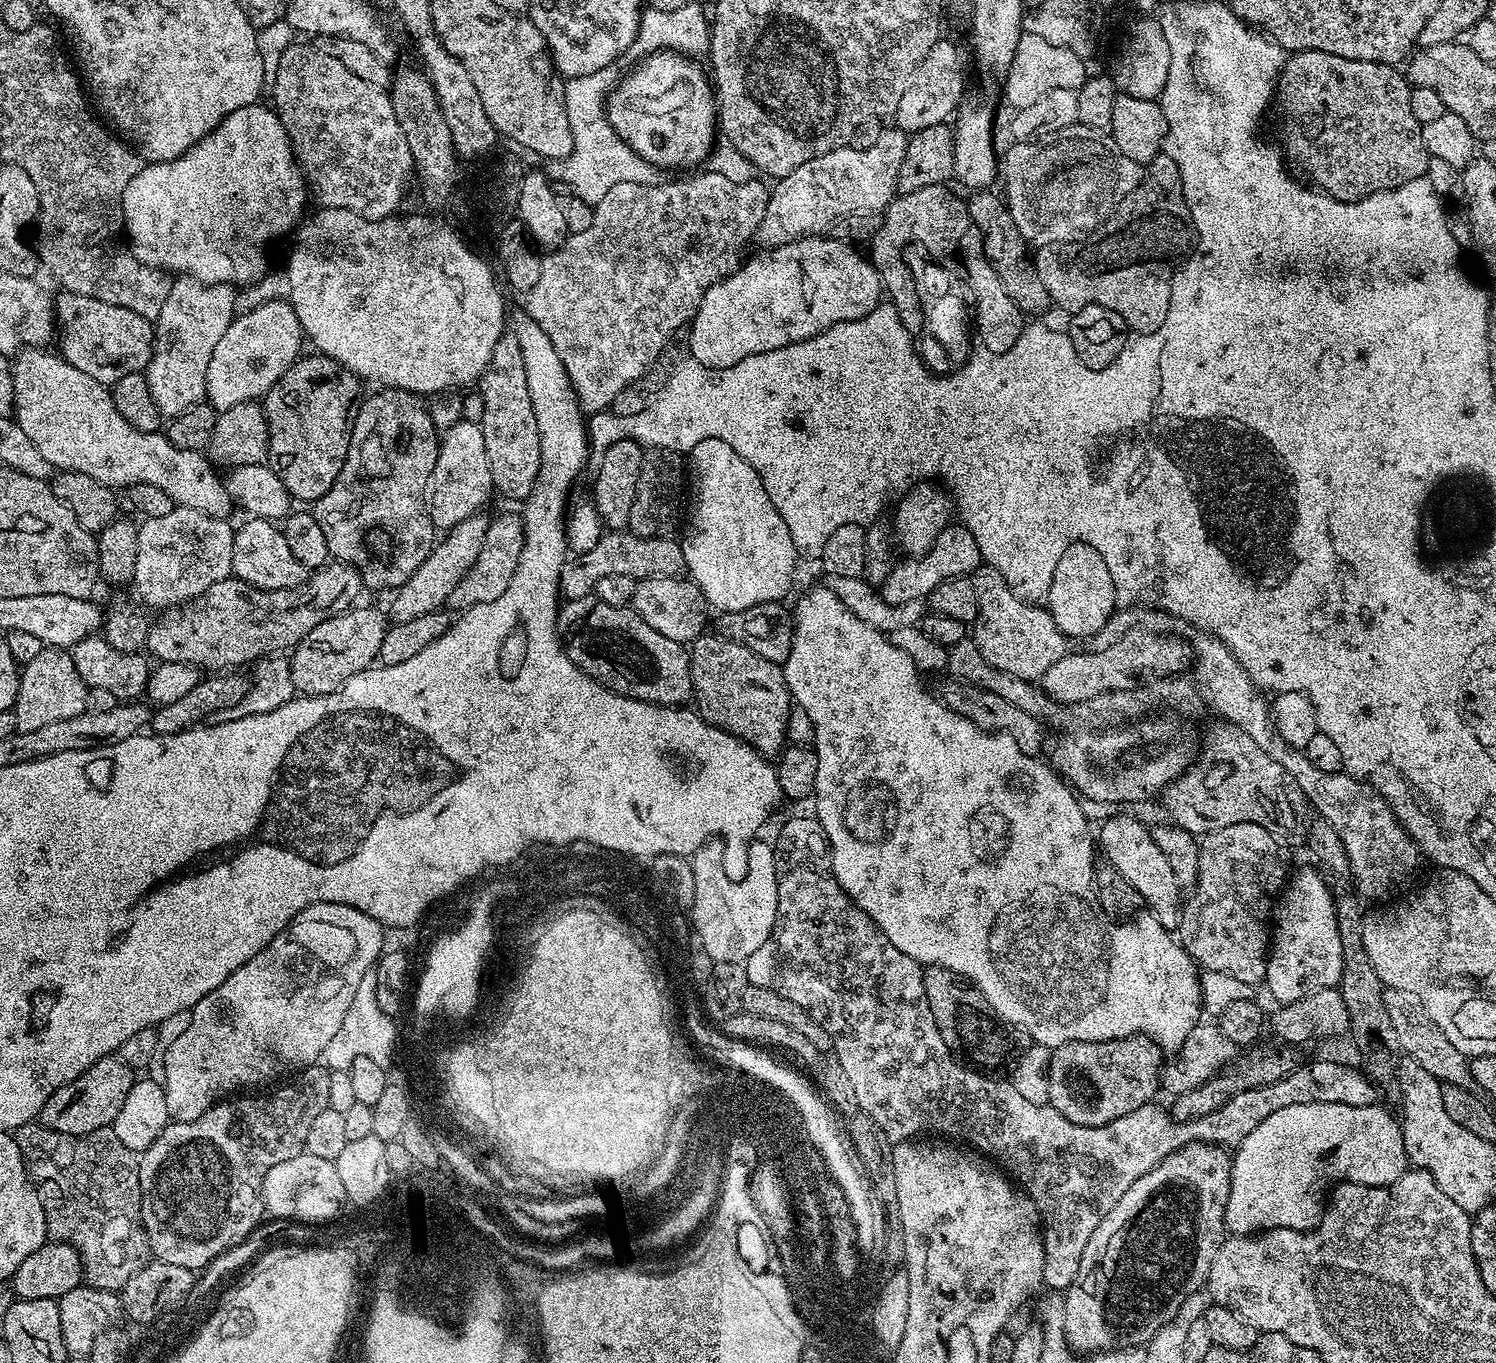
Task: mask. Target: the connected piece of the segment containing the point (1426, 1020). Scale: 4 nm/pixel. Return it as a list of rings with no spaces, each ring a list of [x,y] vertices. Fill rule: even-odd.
[[[1385,988],[1383,1002],[1389,1012],[1390,1022],[1393,1023],[1395,1037],[1398,1038],[1399,1049],[1403,1055],[1405,1052],[1415,1065],[1426,1070],[1442,1084],[1456,1085],[1468,1091],[1476,1088],[1469,1059],[1460,1050],[1455,1049],[1450,1038],[1439,1029],[1430,1014],[1426,1013],[1426,1008],[1422,1006],[1415,993]]]

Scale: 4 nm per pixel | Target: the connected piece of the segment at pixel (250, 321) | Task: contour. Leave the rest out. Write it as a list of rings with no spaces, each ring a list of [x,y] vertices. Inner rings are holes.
[[[273,299],[249,312],[239,313],[222,334],[214,354],[210,354],[210,370],[206,370],[207,403],[217,413],[238,406],[238,402],[259,401],[264,393],[286,374],[286,370],[301,355],[302,333],[298,314],[294,314],[287,299]]]

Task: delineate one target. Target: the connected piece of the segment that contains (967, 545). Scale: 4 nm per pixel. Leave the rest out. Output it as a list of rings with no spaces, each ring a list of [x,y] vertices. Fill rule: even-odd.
[[[950,526],[942,530],[942,534],[938,534],[934,546],[925,556],[908,558],[903,562],[905,564],[900,562],[895,565],[884,584],[878,588],[880,597],[891,604],[924,600],[932,593],[934,586],[959,576],[971,577],[982,564],[978,542],[974,542],[974,534],[970,534],[970,530],[963,526]]]

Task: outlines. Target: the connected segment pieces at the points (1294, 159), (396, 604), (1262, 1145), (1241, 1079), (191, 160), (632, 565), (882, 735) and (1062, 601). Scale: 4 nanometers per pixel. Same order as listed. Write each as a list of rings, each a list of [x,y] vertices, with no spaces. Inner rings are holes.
[[[1318,50],[1291,53],[1285,59],[1284,71],[1281,72],[1278,81],[1278,104],[1280,100],[1280,108],[1284,111],[1284,144],[1282,143],[1282,152],[1287,163],[1297,173],[1304,172],[1305,177],[1303,176],[1303,179],[1311,182],[1319,191],[1325,192],[1326,195],[1342,202],[1361,200],[1375,192],[1385,192],[1391,188],[1402,186],[1411,180],[1421,179],[1427,173],[1430,157],[1426,146],[1422,142],[1422,130],[1418,118],[1414,118],[1414,113],[1410,111],[1411,93],[1412,88],[1409,81],[1399,67],[1390,64],[1379,64],[1378,62],[1366,62],[1365,60],[1338,58],[1338,54],[1326,54]]]
[[[475,514],[447,529],[448,536],[433,547],[432,553],[406,578],[401,588],[395,589],[390,620],[392,624],[410,622],[410,618],[422,618],[422,614],[439,612],[448,604],[448,595],[458,586],[458,582],[476,565],[476,559],[484,549],[484,539],[488,536],[489,517]]]
[[[1379,1103],[1370,1106],[1307,1104],[1274,1110],[1266,1122],[1254,1126],[1254,1130],[1246,1134],[1232,1156],[1230,1192],[1224,1211],[1225,1229],[1232,1236],[1251,1236],[1266,1232],[1269,1228],[1308,1232],[1319,1224],[1326,1207],[1326,1189],[1333,1182],[1362,1186],[1393,1184],[1401,1174],[1409,1171],[1410,1161],[1406,1154],[1401,1121],[1397,1117],[1395,1120],[1386,1109],[1380,1107]]]
[[[1260,1046],[1253,1047],[1249,1056],[1237,1055],[1235,1060],[1229,1062],[1227,1066],[1215,1072],[1205,1084],[1198,1086],[1194,1090],[1186,1090],[1186,1094],[1175,1097],[1171,1101],[1170,1111],[1174,1120],[1193,1120],[1210,1115],[1214,1110],[1218,1110],[1234,1094],[1242,1094],[1242,1090],[1250,1090],[1258,1086],[1270,1086],[1282,1078],[1286,1078],[1298,1067],[1298,1059],[1291,1047],[1277,1047],[1277,1052],[1272,1048],[1260,1049]]]
[[[257,102],[250,106],[242,106],[242,110],[234,110],[234,114],[226,117],[213,132],[206,134],[206,138],[202,138],[190,150],[186,150],[173,160],[167,160],[161,164],[149,163],[147,166],[141,167],[138,175],[126,186],[124,226],[132,253],[140,260],[140,263],[148,264],[152,268],[163,268],[172,274],[187,274],[198,278],[203,284],[247,286],[263,279],[270,268],[267,258],[264,257],[263,244],[278,239],[287,228],[295,229],[298,221],[305,215],[304,203],[307,202],[308,196],[310,200],[310,188],[306,183],[304,173],[300,171],[300,165],[296,162],[296,156],[292,152],[292,143],[288,140],[286,126],[282,126],[275,110],[267,103],[265,104]]]
[[[608,530],[590,550],[575,553],[565,560],[560,571],[560,591],[565,601],[591,596],[598,586],[598,578],[609,574],[630,574],[637,582],[649,576],[680,576],[685,571],[684,549],[679,539],[651,536],[642,538],[627,530]]]
[[[827,586],[810,589],[797,602],[796,608],[794,607],[792,645],[790,646],[790,654],[782,661],[782,667],[784,669],[784,680],[788,684],[788,692],[792,695],[793,701],[802,710],[806,710],[806,714],[810,714],[810,722],[814,722],[814,734],[816,735],[814,747],[818,758],[818,782],[814,793],[814,801],[816,800],[814,815],[819,820],[828,839],[832,872],[836,875],[836,880],[842,886],[844,893],[853,900],[856,907],[862,909],[880,927],[882,934],[886,934],[886,938],[890,938],[890,942],[894,942],[894,946],[898,946],[898,950],[902,950],[902,954],[910,954],[910,958],[914,958],[922,966],[935,966],[958,973],[972,987],[977,988],[983,994],[986,1002],[992,1007],[992,1011],[1005,1025],[1017,1024],[1029,1036],[1029,1041],[1044,1044],[1050,1050],[1060,1048],[1062,1045],[1075,1040],[1098,1042],[1099,1040],[1117,1040],[1123,1036],[1149,1036],[1165,1053],[1175,1054],[1180,1051],[1181,1046],[1190,1034],[1190,1030],[1194,1030],[1194,1026],[1201,1023],[1202,1020],[1202,1005],[1200,1003],[1201,973],[1198,971],[1198,965],[1185,952],[1184,945],[1180,943],[1179,939],[1169,929],[1163,928],[1155,916],[1140,914],[1131,922],[1113,922],[1104,913],[1104,908],[1100,905],[1100,894],[1094,887],[1093,865],[1091,863],[1089,865],[1084,864],[1084,856],[1091,854],[1092,844],[1094,848],[1093,829],[1092,832],[1088,829],[1088,820],[1084,817],[1083,810],[1080,809],[1081,801],[1078,799],[1077,793],[1069,787],[1064,777],[1052,767],[1051,763],[1044,761],[1043,764],[1043,759],[1040,756],[1028,756],[1022,750],[1018,750],[1014,738],[1010,738],[1008,732],[983,732],[981,728],[974,726],[974,722],[968,721],[966,718],[960,717],[954,710],[948,709],[941,699],[924,689],[924,684],[920,681],[922,679],[921,673],[914,666],[914,662],[910,662],[910,657],[902,650],[898,650],[898,646],[894,646],[894,642],[885,633],[878,631],[877,628],[866,622],[862,622],[862,618],[858,618],[850,609],[844,607],[843,602]]]
[[[1072,543],[1068,546],[1058,560],[1057,569],[1054,570],[1054,577],[1051,579],[1050,590],[1046,597],[1047,610],[1054,618],[1055,625],[1058,626],[1060,632],[1069,639],[1095,637],[1104,628],[1117,606],[1114,582],[1106,562],[1102,559],[1102,554],[1099,554],[1094,546],[1086,543]]]

